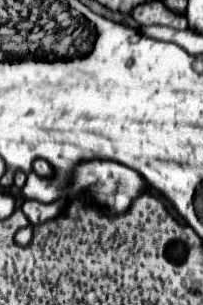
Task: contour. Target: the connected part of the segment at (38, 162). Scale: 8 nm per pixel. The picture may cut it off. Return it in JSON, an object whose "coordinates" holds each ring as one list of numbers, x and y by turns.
{"coordinates":[[35,159,35,161,33,161,33,171,35,171,39,177,53,177,53,175,55,175,53,167,51,167,45,159]]}

